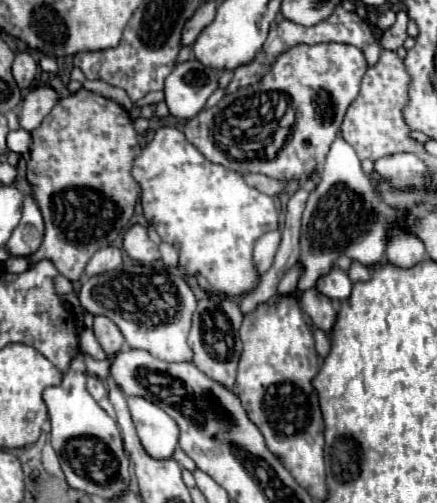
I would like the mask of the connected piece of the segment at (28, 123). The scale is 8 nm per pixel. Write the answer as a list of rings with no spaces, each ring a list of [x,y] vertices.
[[[37,87],[29,91],[19,107],[19,123],[25,131],[33,131],[49,115],[61,97],[51,87]]]

